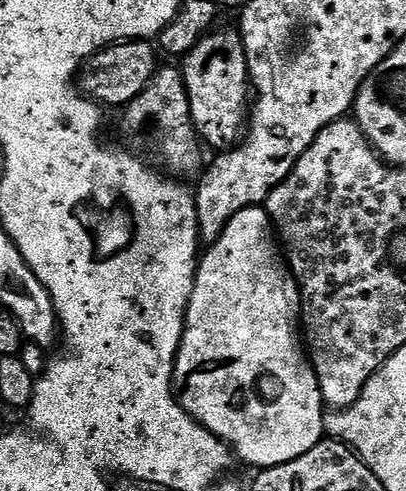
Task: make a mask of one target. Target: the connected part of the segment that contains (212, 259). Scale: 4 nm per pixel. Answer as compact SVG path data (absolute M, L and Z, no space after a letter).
M259 205L240 209L232 221L213 240L210 248L205 248L198 265L198 274L194 276L194 292L190 298L190 304L186 310L186 331L182 335L180 348L180 399L183 404L192 406L192 414L199 423L203 423L211 433L222 438L226 446L230 448L235 456L238 455L246 463L254 467L282 467L297 464L321 439L324 439L326 430L324 421L326 411L320 393L318 378L314 367L310 363L310 356L304 346L304 335L300 330L302 317L302 293L298 290L298 282L294 280L294 273L290 270L289 262L284 258L280 250L279 240L276 238L273 223L270 222L270 215L266 212L265 206Z

